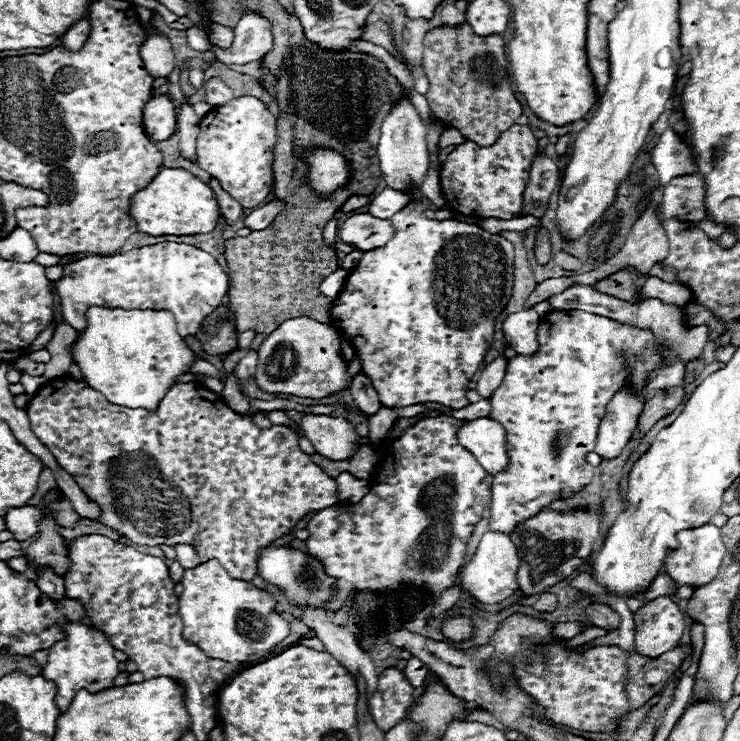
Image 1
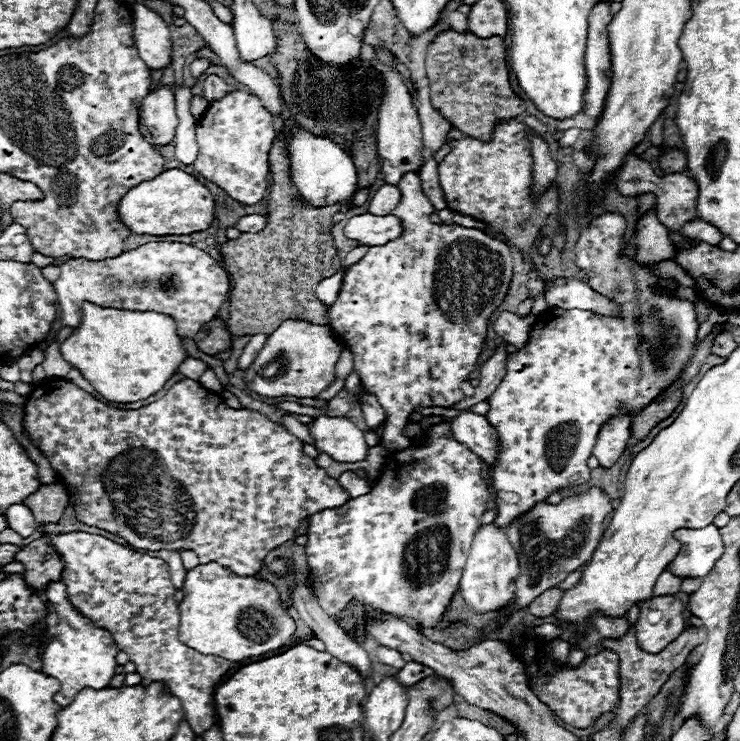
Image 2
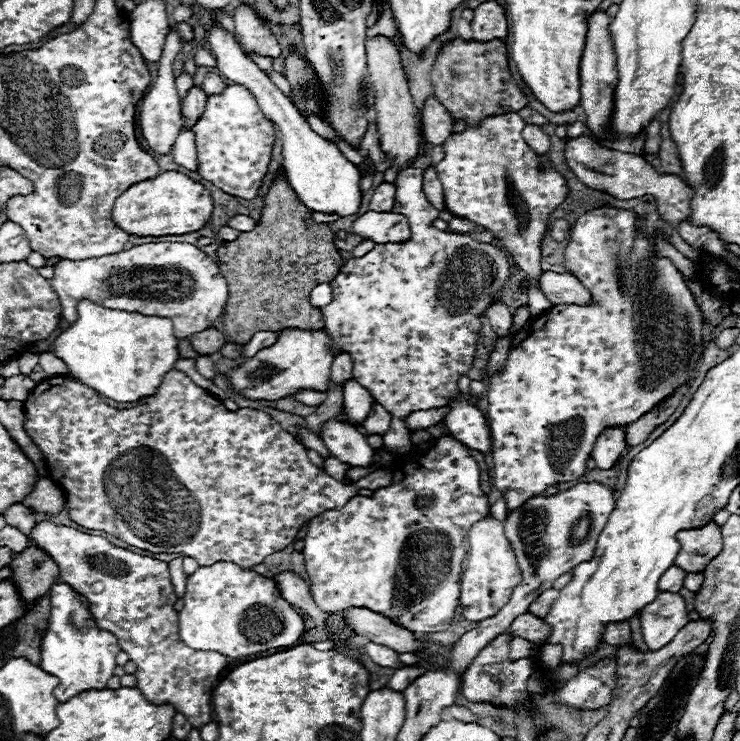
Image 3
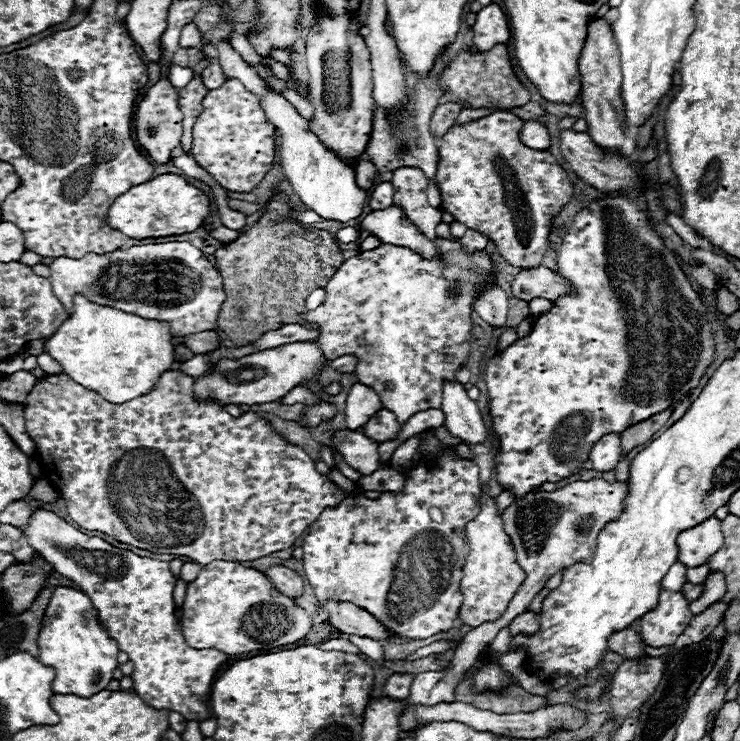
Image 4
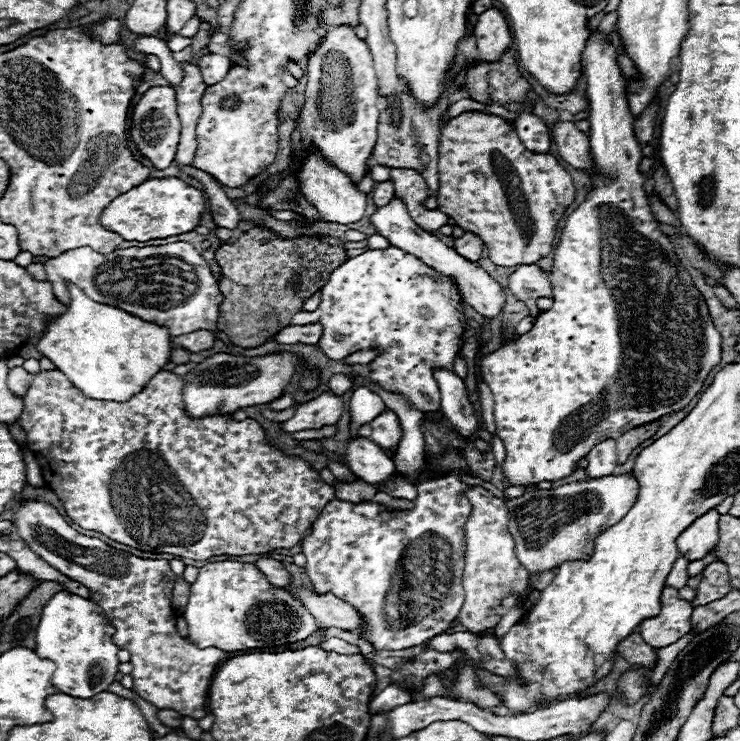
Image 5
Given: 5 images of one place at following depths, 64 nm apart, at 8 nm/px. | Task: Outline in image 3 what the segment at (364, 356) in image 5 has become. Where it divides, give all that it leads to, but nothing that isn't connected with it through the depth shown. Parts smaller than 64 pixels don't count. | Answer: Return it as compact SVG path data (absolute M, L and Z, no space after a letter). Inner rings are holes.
M338 354L332 362L332 382L344 382L352 378L352 358L348 354Z

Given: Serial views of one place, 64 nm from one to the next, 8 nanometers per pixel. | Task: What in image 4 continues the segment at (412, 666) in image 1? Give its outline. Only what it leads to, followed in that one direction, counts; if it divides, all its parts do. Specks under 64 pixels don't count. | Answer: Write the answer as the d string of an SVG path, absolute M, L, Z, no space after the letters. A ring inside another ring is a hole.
M392 674L382 690L382 696L388 696L392 700L406 700L410 696L410 684L414 676L412 674Z

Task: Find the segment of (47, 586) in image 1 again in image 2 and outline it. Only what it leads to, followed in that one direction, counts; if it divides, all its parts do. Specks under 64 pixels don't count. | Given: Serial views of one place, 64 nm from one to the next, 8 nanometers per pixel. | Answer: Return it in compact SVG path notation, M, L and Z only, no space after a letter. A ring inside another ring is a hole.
M60 580L50 582L44 594L58 614L58 624L56 624L58 634L54 636L52 642L48 642L44 646L42 670L44 670L44 674L48 674L60 682L60 690L54 694L56 704L68 706L82 688L94 688L94 690L108 688L110 680L116 674L116 666L118 666L116 664L118 646L116 646L116 642L108 630L98 628L90 618L86 618L82 612L78 612L70 604L64 582L60 582Z

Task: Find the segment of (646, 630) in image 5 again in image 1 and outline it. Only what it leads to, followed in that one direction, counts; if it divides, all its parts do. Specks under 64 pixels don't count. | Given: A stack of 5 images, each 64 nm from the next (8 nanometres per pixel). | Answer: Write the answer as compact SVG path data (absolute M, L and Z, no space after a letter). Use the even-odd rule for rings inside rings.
M660 596L656 600L646 602L636 614L636 650L640 654L648 654L650 658L656 658L664 654L664 650L670 650L676 646L676 642L684 636L684 612L676 602L672 602L670 596Z

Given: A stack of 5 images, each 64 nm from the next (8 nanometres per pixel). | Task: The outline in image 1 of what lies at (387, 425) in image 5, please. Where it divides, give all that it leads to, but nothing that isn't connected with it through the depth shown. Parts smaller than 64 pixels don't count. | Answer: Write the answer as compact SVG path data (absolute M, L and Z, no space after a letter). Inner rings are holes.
M358 374L358 376L352 380L350 392L352 392L352 396L354 396L356 406L358 406L366 416L372 416L372 414L376 414L376 412L382 408L376 390L372 388L372 384L368 382L368 378L366 378L364 374Z

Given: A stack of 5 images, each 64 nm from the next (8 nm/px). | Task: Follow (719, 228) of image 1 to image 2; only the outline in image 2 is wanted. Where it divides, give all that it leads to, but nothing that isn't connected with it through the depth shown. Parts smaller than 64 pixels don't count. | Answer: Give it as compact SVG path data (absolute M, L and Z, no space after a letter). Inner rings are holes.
M692 220L692 222L686 222L682 226L682 232L684 236L696 240L696 242L706 242L710 246L718 246L720 240L724 238L716 226L708 224L708 222L702 222L702 220Z

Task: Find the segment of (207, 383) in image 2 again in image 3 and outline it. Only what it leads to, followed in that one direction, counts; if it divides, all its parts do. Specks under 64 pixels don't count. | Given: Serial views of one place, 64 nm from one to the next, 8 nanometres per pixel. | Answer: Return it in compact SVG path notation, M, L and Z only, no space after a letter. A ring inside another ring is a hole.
M201 355L195 361L197 370L200 372L200 374L209 381L214 382L214 379L217 375L217 370L210 356Z

